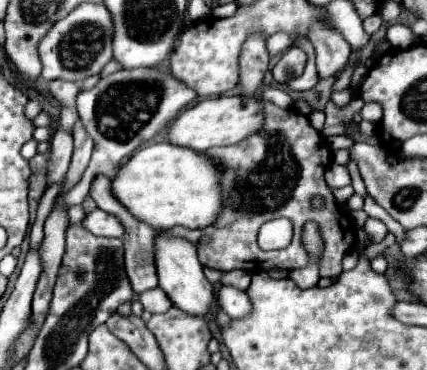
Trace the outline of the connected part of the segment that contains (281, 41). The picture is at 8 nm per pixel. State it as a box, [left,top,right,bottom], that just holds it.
[267,33,291,57]

